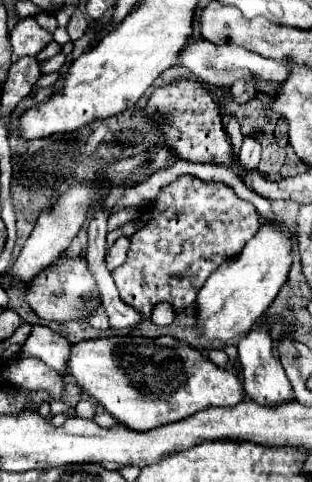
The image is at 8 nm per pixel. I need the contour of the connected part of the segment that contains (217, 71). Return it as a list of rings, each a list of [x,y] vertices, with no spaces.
[[[204,39],[192,41],[182,47],[182,51],[178,53],[178,65],[186,67],[188,71],[192,71],[196,77],[200,77],[212,87],[232,87],[234,81],[252,79],[252,77],[260,77],[266,81],[282,81],[282,77],[286,77],[286,67],[274,59],[260,57],[236,45],[214,45]]]

